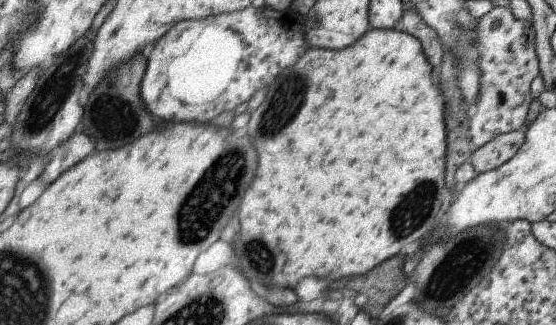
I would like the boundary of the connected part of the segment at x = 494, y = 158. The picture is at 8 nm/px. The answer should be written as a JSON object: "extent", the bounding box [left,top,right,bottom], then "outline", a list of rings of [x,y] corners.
{"extent":[471,127,526,173],"outline":[[[526,127],[504,133],[487,142],[483,147],[474,148],[471,152],[471,165],[479,173],[485,173],[501,167],[508,162],[524,142]]]}

